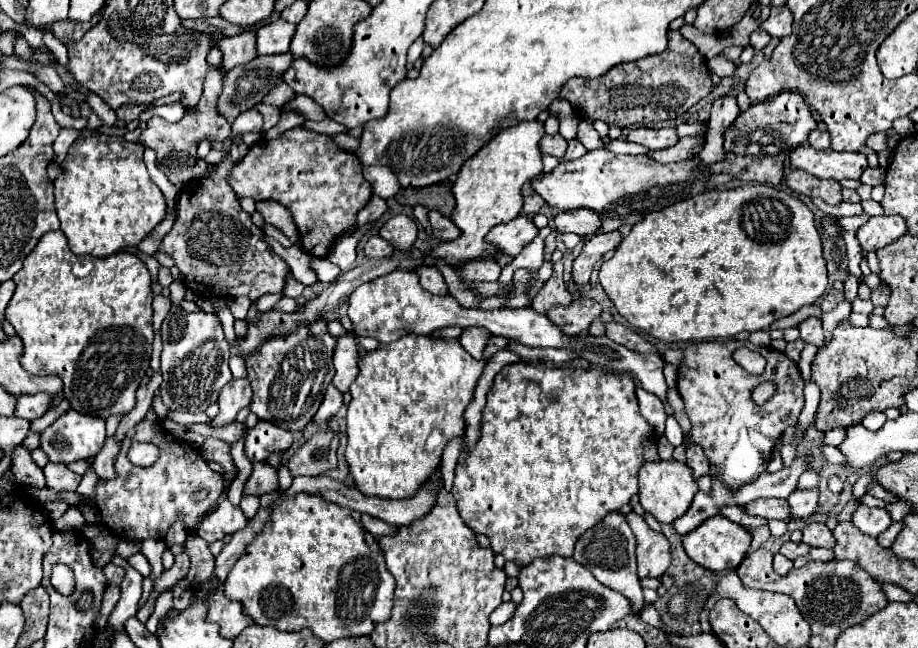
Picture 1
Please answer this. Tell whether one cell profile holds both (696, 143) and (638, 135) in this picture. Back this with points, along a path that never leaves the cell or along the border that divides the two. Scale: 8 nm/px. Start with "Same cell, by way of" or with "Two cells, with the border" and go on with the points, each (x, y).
Two cells, with the border (649, 151), (670, 148), (670, 146), (674, 146), (674, 144), (677, 144), (679, 140)

